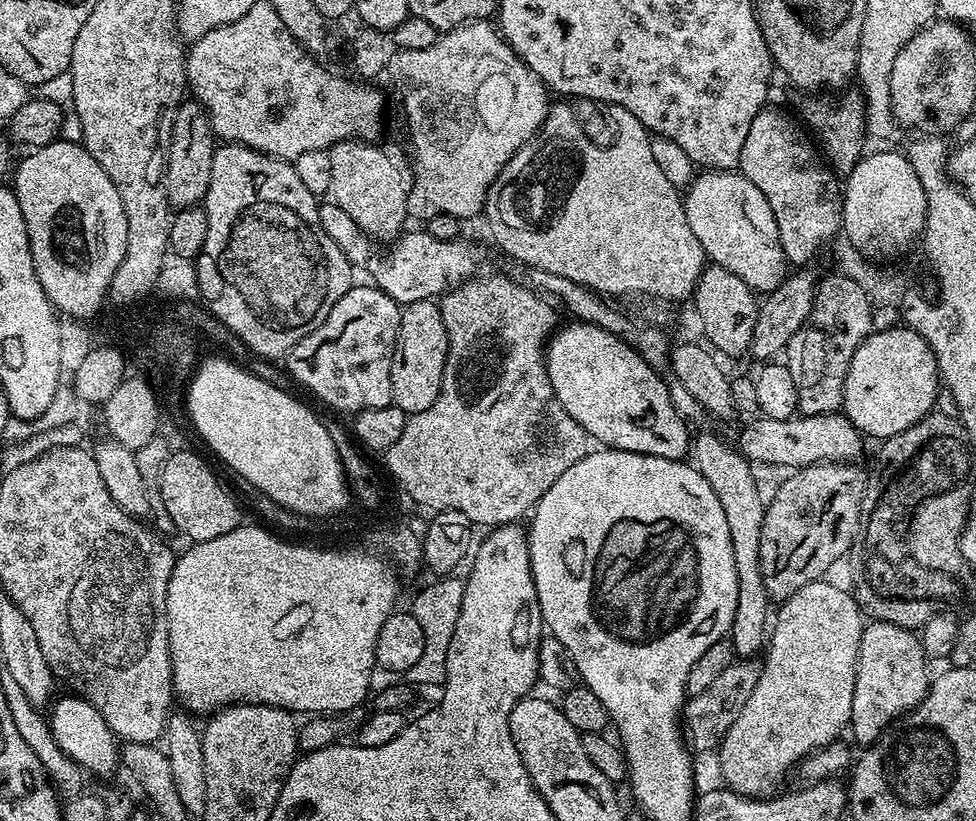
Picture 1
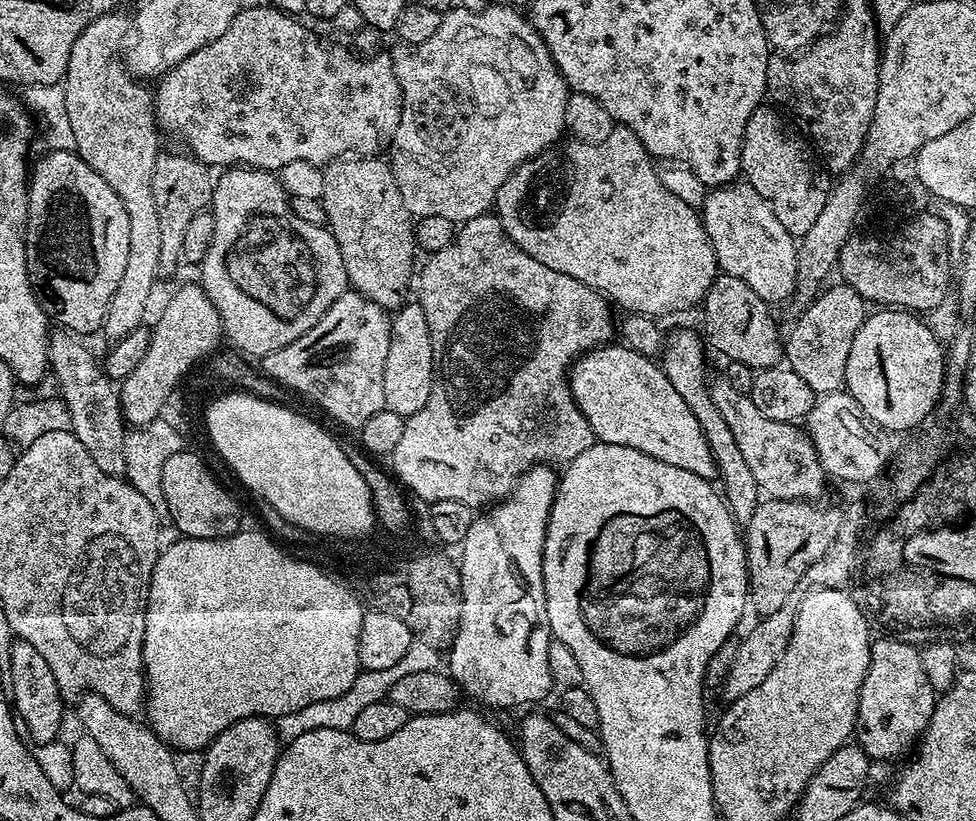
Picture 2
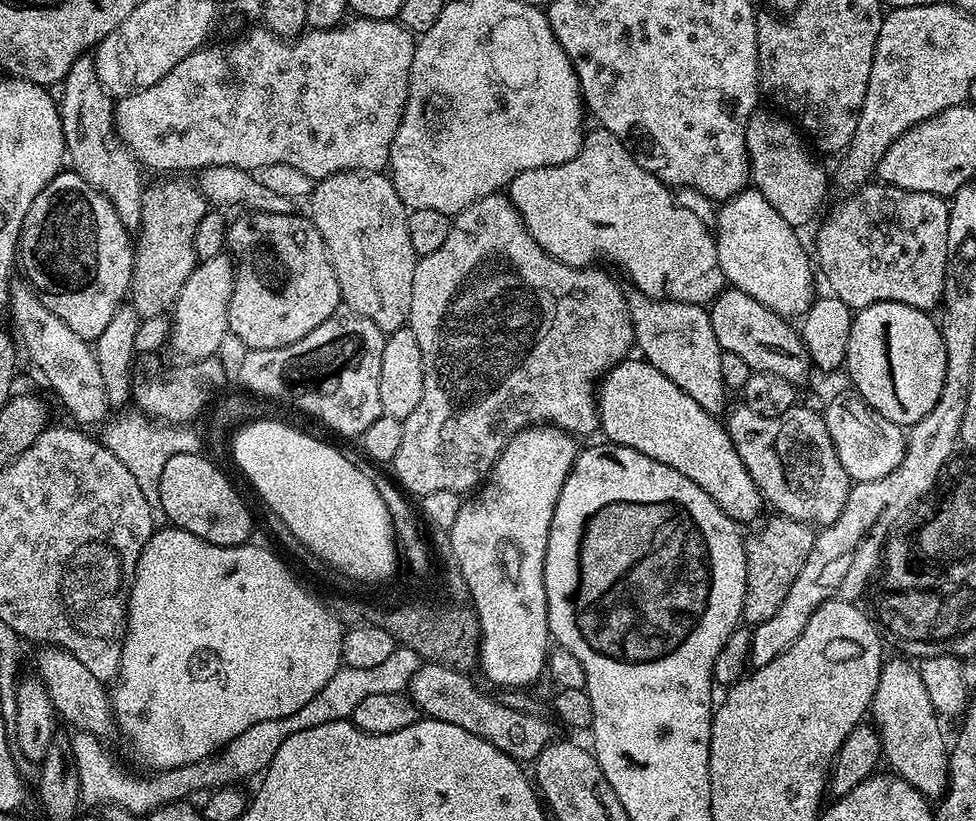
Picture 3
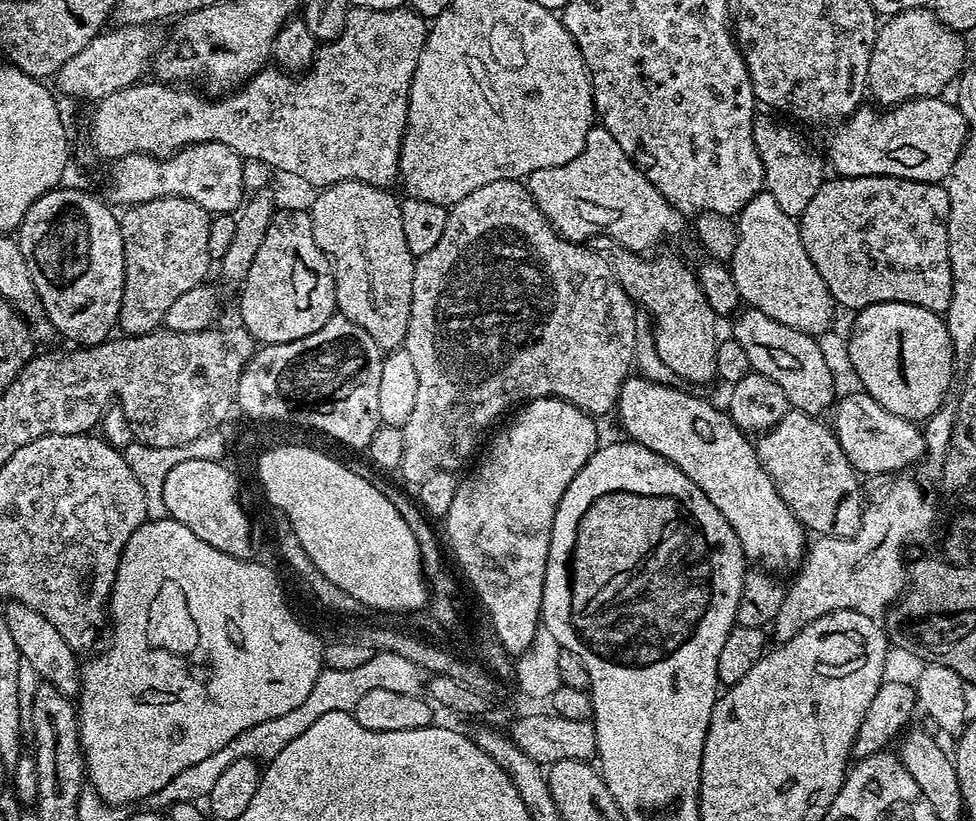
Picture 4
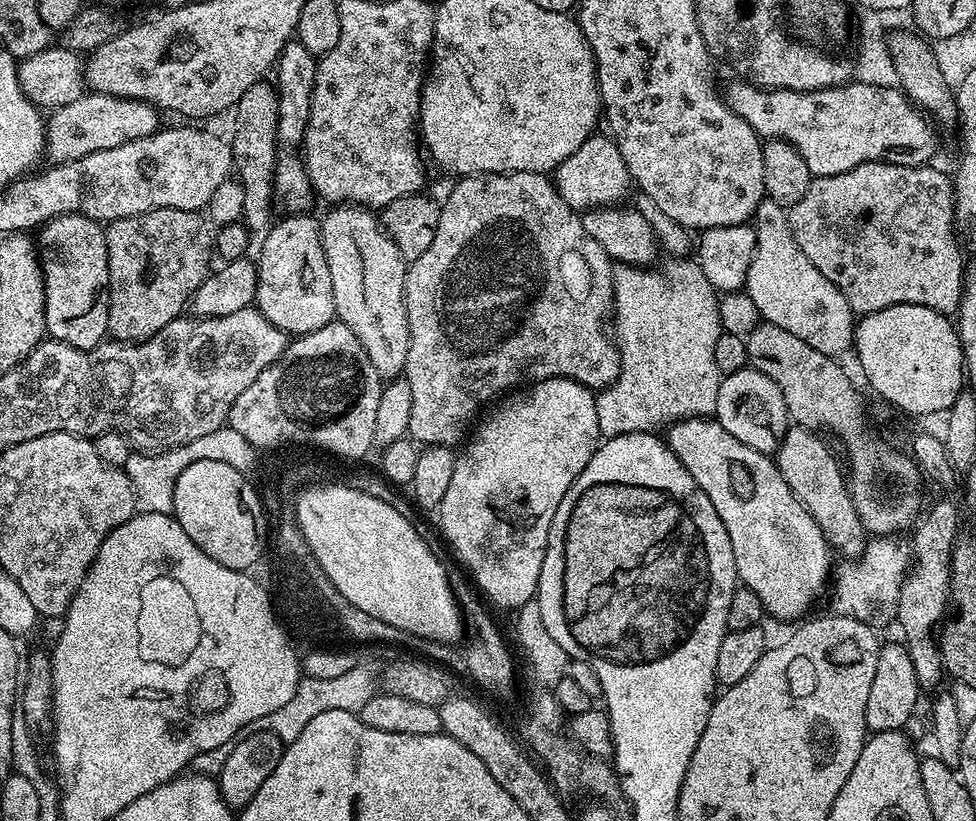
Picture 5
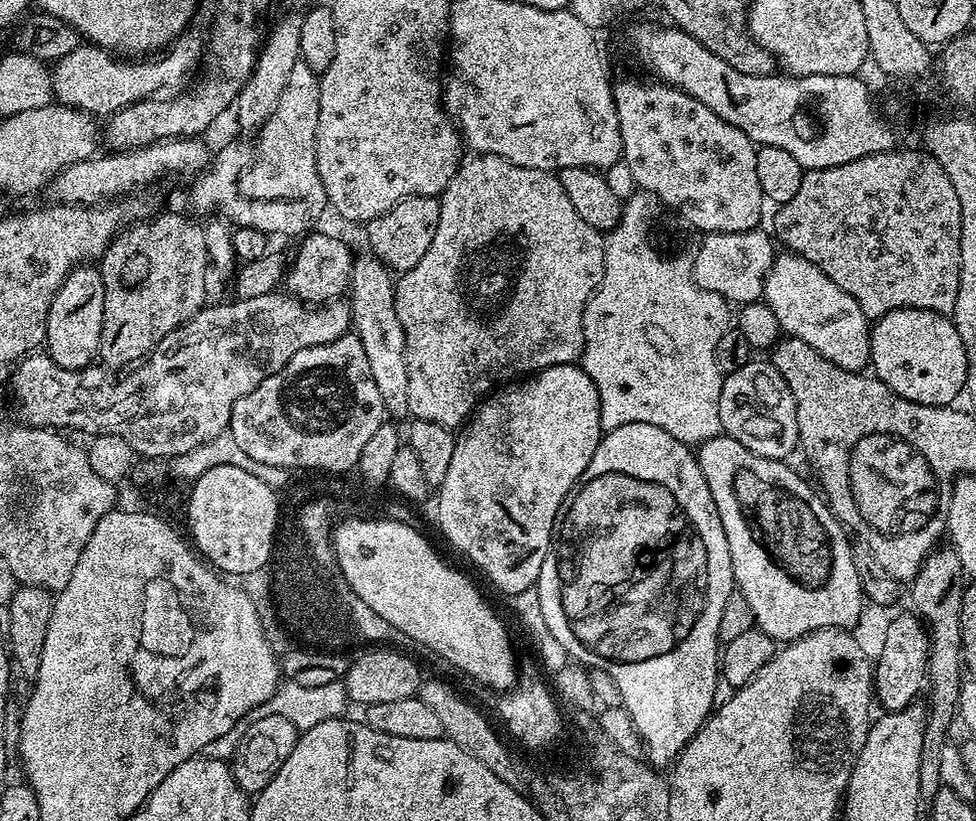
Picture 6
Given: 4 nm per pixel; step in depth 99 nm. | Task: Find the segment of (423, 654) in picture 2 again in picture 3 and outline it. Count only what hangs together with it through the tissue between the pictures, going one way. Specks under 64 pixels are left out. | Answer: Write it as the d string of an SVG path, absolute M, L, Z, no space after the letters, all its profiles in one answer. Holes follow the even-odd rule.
M397 646L394 654L386 658L378 666L370 666L370 670L358 670L341 666L302 706L302 710L294 710L286 718L274 718L270 722L257 722L256 725L250 726L250 730L245 730L243 734L238 734L226 747L219 752L199 760L193 764L187 764L181 768L171 769L170 774L160 774L157 780L146 778L144 781L144 792L152 792L152 804L163 804L170 800L188 800L191 792L204 792L209 790L227 788L235 785L238 780L244 780L247 776L259 777L274 762L274 754L278 754L278 746L290 738L290 734L298 734L298 730L310 730L310 726L326 726L326 722L338 722L347 720L354 714L354 709L363 702L369 694L394 694L395 692L405 691L414 678L414 674L420 669L422 661L414 650L401 648ZM208 788L208 789L207 789Z

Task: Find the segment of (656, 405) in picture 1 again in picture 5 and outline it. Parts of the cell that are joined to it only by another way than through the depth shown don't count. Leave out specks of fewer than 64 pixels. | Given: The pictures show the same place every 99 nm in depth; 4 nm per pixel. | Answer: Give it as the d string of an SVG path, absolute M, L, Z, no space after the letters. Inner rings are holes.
M703 416L677 420L667 429L666 443L678 462L690 470L694 482L706 490L706 498L714 502L730 534L730 546L734 546L739 583L758 594L769 617L799 621L812 600L829 587L834 549L810 510L786 486L775 459L738 442L719 420Z

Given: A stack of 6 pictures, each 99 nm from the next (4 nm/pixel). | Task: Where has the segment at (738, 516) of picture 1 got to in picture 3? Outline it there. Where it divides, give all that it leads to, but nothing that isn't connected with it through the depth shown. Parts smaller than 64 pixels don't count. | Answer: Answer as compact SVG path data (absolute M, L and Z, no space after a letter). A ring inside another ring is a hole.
M635 286L625 291L624 297L630 310L634 344L638 352L640 348L639 355L666 374L678 390L690 394L702 410L719 417L725 411L726 389L722 382L722 352L718 338L714 338L714 326L710 326L709 309L698 304L680 304L677 300L647 296Z

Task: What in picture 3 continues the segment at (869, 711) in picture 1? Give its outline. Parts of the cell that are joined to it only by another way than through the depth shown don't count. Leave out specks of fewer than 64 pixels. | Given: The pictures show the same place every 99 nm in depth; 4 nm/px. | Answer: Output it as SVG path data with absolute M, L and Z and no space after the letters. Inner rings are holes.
M889 659L881 667L870 709L870 720L884 747L882 756L891 771L914 786L929 801L936 802L948 790L949 745L944 745L941 717L930 706L920 669L907 659Z

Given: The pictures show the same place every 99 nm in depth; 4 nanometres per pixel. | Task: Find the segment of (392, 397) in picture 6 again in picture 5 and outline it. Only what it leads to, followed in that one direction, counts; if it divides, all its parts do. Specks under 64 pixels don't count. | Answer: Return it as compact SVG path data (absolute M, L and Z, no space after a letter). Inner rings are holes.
M341 204L327 209L329 212L320 220L320 241L326 254L326 266L330 266L327 283L332 287L332 304L336 307L335 319L354 330L354 338L362 342L366 358L378 370L381 381L395 380L406 366L406 354L410 350L410 326L406 310L406 278L408 264L403 254L384 231L383 223L375 211L360 207L359 204Z

